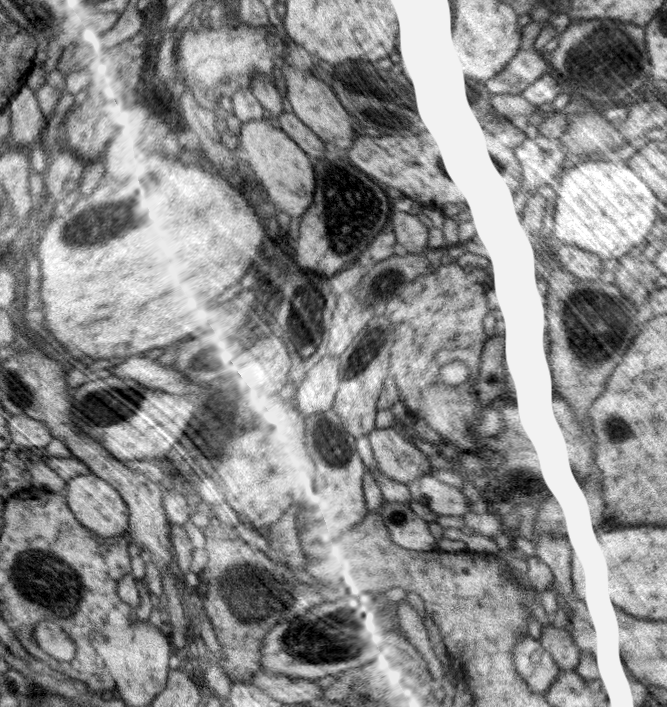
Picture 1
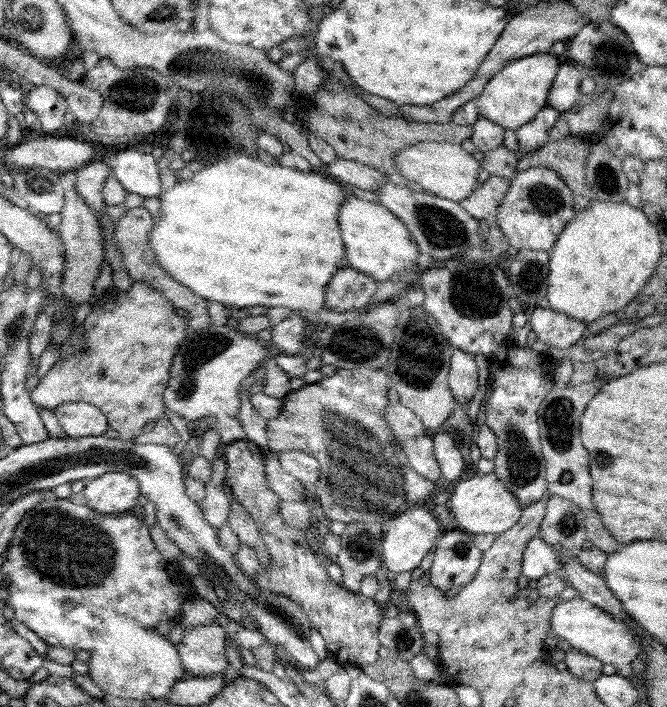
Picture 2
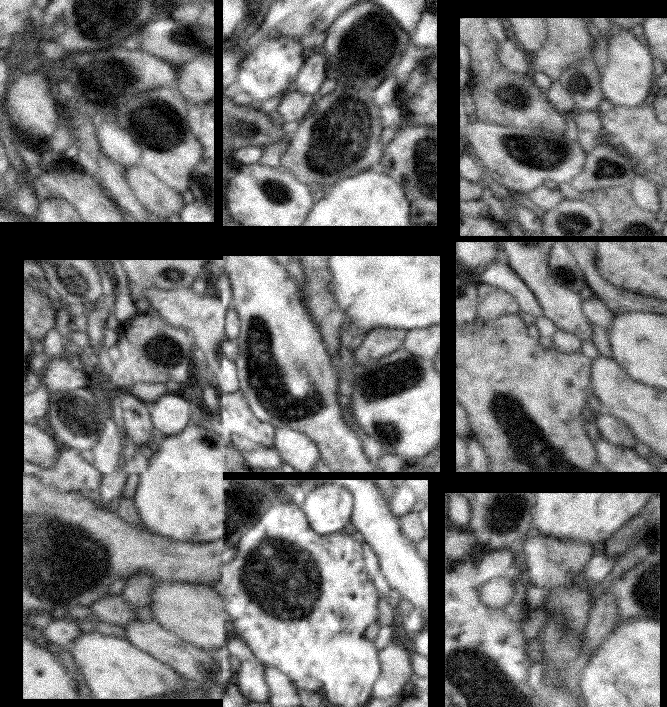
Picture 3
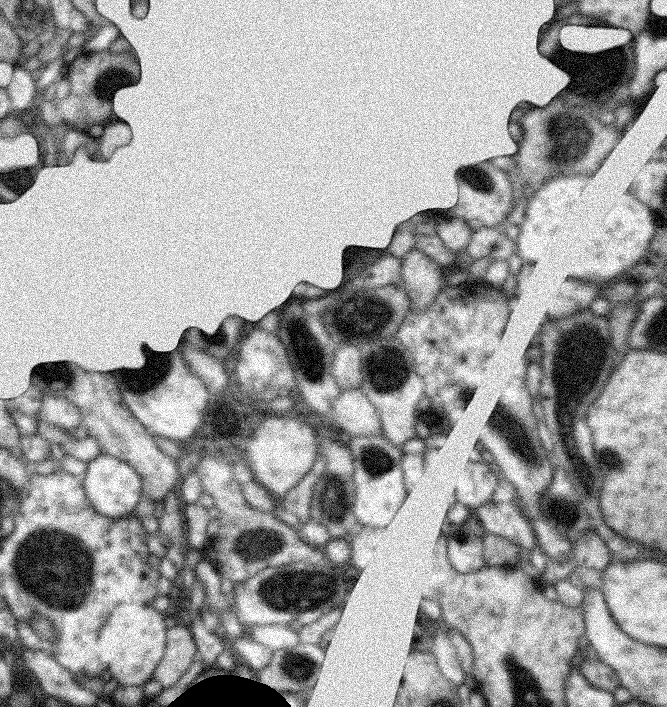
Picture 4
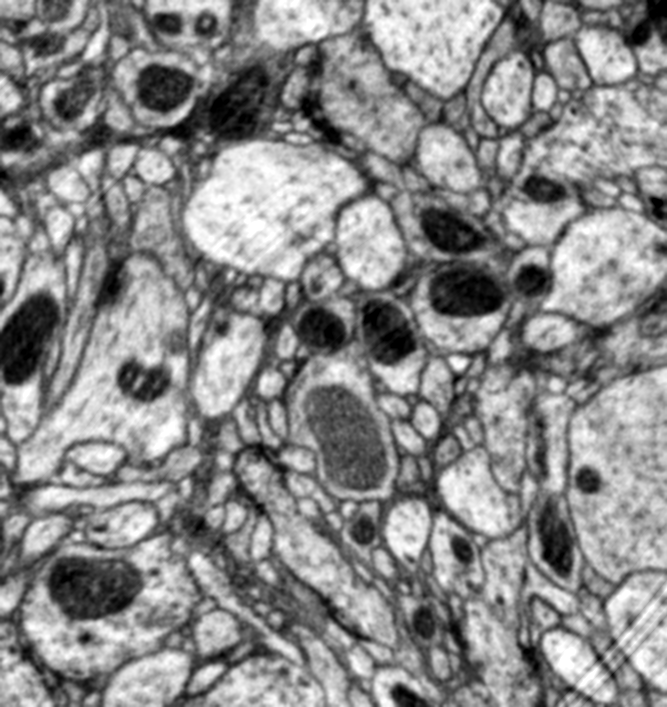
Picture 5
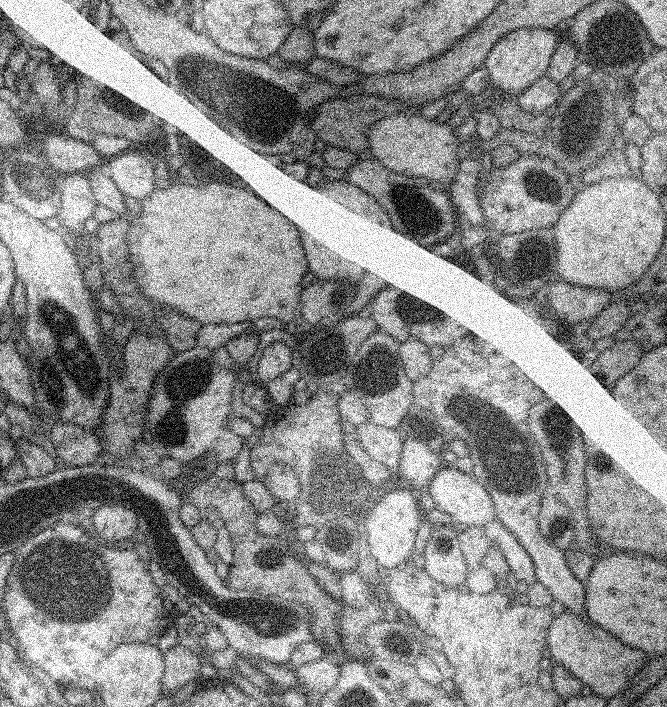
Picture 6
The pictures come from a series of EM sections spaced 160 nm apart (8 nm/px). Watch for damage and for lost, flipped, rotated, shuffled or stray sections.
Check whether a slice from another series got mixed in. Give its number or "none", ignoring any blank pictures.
none

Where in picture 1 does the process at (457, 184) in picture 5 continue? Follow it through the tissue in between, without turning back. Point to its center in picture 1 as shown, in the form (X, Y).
(316, 104)

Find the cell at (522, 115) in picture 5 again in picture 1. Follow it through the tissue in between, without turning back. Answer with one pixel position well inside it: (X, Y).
(484, 40)

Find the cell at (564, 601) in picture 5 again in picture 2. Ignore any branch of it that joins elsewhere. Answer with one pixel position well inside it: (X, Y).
(539, 561)

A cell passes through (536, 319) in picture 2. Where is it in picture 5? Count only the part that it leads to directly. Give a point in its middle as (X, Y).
(544, 333)

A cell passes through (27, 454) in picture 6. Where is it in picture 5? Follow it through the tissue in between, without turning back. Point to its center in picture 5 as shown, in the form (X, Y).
(15, 354)

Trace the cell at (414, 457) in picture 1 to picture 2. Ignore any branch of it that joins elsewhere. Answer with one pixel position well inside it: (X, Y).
(480, 504)

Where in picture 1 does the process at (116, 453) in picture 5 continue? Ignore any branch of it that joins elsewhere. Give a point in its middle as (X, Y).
(26, 432)

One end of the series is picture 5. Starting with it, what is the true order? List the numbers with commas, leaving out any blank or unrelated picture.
5, 2, 6, 3, 4, 1

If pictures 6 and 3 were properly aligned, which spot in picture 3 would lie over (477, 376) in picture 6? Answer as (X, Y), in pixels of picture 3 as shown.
(480, 631)

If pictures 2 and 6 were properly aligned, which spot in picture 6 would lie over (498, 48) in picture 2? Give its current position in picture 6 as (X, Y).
(508, 19)

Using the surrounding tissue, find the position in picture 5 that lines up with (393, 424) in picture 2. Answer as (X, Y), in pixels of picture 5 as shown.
(370, 402)

